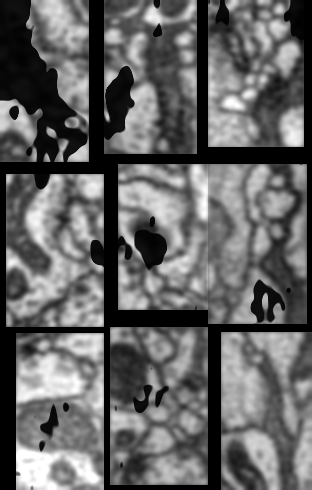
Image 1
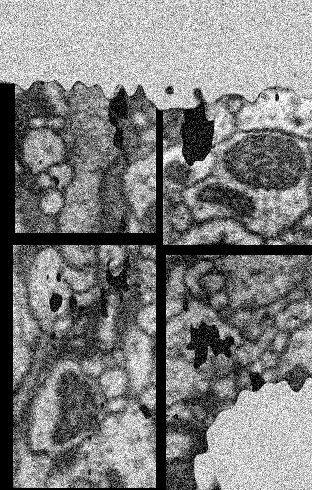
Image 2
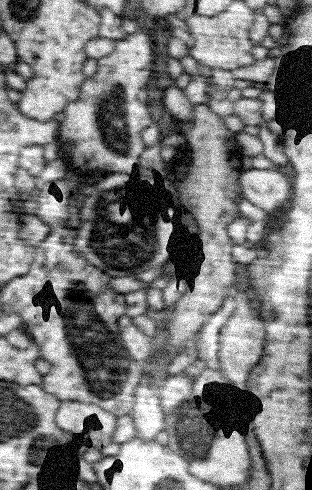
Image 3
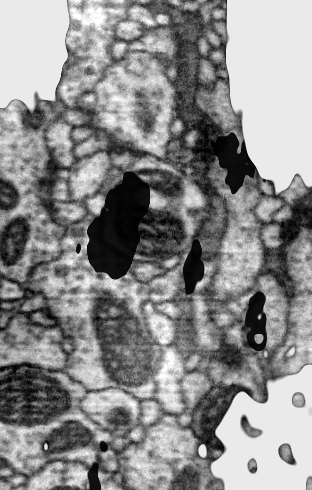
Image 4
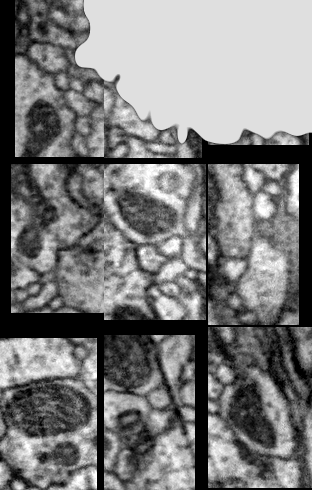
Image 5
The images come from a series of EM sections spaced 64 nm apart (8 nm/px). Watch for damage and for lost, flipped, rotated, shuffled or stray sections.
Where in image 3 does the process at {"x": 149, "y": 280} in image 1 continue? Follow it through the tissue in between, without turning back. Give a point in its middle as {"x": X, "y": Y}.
{"x": 130, "y": 284}

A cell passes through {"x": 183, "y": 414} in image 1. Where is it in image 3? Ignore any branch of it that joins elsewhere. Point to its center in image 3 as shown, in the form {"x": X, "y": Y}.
{"x": 178, "y": 388}

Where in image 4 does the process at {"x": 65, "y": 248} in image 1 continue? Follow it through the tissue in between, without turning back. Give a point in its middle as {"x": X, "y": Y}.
{"x": 59, "y": 193}

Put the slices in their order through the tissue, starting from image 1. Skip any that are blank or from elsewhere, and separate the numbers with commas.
1, 5, 2, 4, 3

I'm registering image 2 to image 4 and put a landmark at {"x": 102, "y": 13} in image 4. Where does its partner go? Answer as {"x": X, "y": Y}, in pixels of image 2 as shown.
{"x": 239, "y": 267}

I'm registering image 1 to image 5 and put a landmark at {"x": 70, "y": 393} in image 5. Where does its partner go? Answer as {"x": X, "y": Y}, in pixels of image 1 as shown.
{"x": 73, "y": 412}

